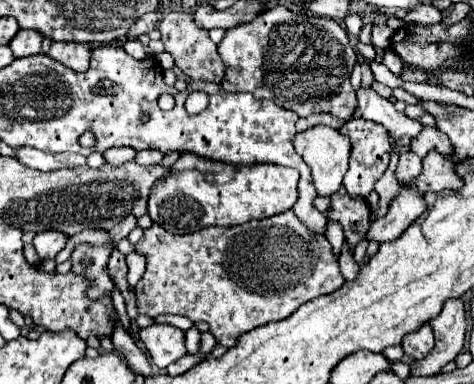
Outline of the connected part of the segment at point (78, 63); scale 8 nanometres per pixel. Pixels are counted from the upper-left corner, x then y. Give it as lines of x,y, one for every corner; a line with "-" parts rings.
53,42
49,56
63,66
69,66
77,72
87,72
91,60
91,46
89,44
75,44
75,42

